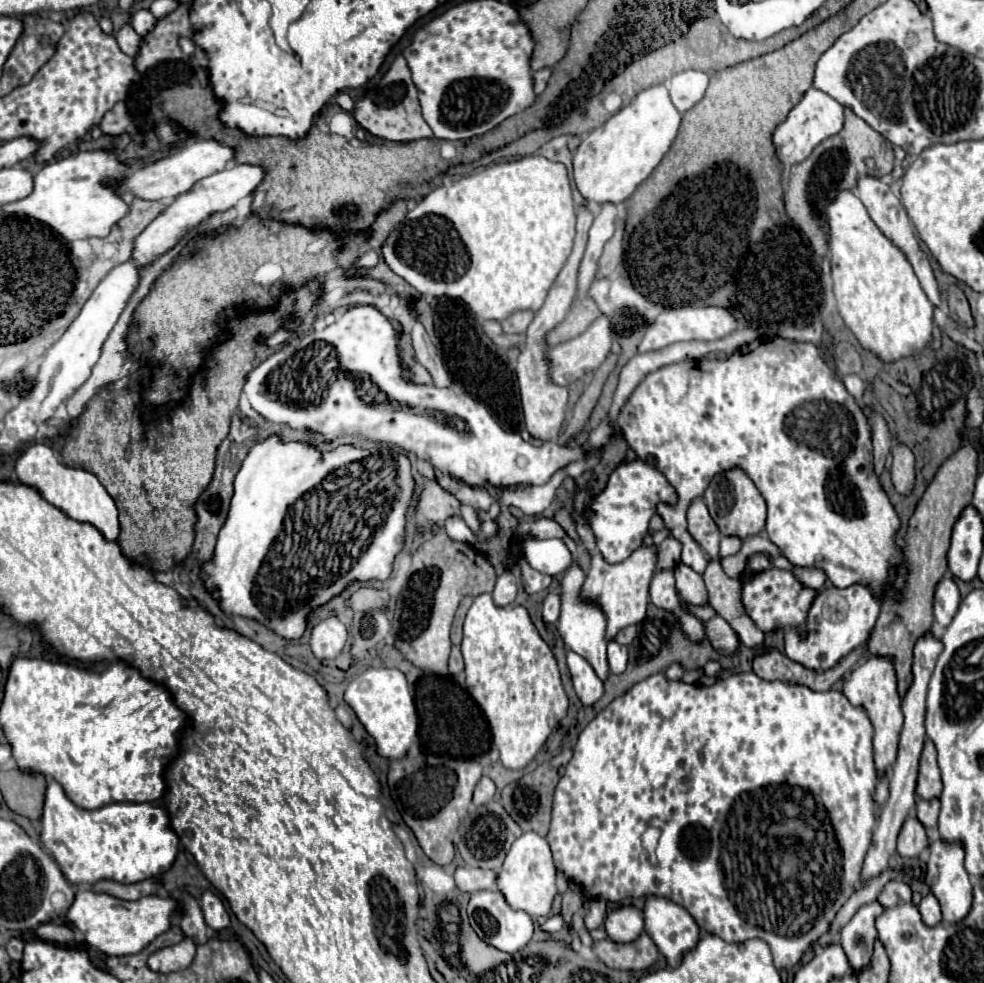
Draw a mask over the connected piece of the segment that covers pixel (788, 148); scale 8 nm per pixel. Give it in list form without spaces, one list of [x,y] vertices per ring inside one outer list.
[[[808,89],[800,99],[800,103],[790,109],[788,117],[772,133],[772,143],[776,147],[778,161],[786,167],[804,161],[820,141],[838,133],[842,125],[844,125],[844,107],[832,97],[828,97],[826,93],[818,89]]]

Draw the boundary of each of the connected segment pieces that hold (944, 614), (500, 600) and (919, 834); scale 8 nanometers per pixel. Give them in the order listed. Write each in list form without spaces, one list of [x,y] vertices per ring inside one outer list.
[[[950,575],[942,577],[942,581],[938,581],[936,593],[934,593],[934,619],[940,627],[950,625],[950,621],[954,619],[954,613],[958,611],[960,601],[962,601],[962,597],[960,597],[956,581]]]
[[[504,571],[502,575],[498,575],[496,579],[496,587],[492,591],[492,599],[498,607],[508,607],[514,603],[518,593],[518,585],[516,585],[516,577],[512,571]]]
[[[908,817],[898,833],[898,855],[902,859],[916,859],[928,847],[928,837],[922,823],[914,817]]]

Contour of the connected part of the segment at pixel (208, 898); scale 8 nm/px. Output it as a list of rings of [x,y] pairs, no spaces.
[[[204,891],[200,903],[202,903],[204,917],[206,917],[206,925],[210,929],[220,931],[220,929],[226,929],[230,925],[230,917],[228,917],[222,901],[212,891]]]

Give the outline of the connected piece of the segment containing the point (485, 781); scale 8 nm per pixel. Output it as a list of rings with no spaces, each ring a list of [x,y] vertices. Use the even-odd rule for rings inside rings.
[[[484,775],[474,789],[474,805],[486,805],[494,797],[494,791],[496,791],[494,781]]]

